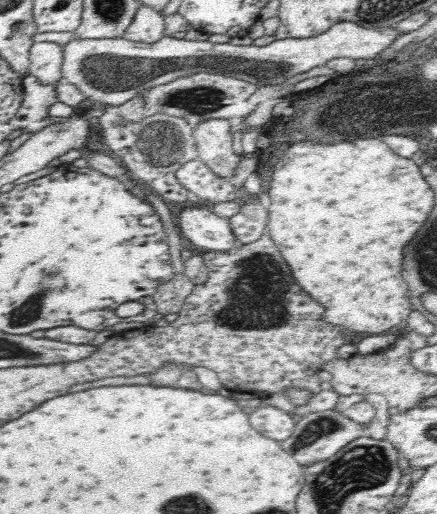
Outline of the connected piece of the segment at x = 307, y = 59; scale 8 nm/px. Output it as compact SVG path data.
M344 21L326 33L308 39L278 39L267 47L238 47L232 43L190 41L172 36L162 36L154 43L130 41L124 37L74 38L62 44L63 81L76 85L84 95L100 106L118 106L134 99L137 88L141 91L154 86L164 86L178 79L181 72L230 75L256 86L275 85L297 74L308 71L336 58L346 57L370 60L382 52L398 37L397 29L364 29L354 22Z

